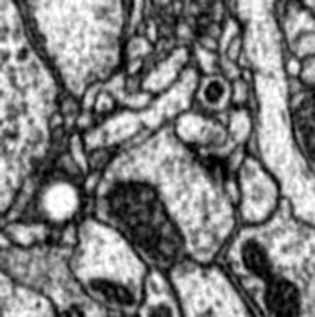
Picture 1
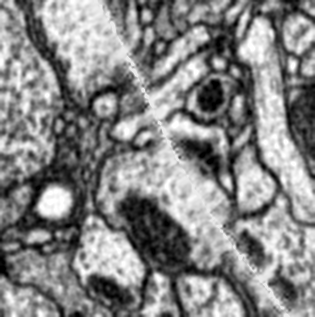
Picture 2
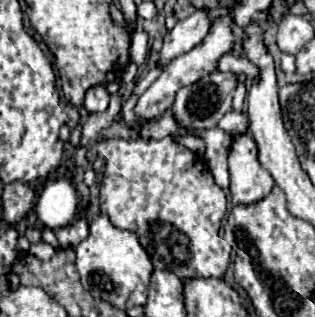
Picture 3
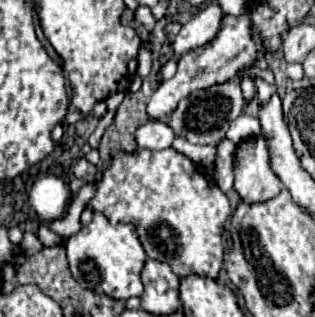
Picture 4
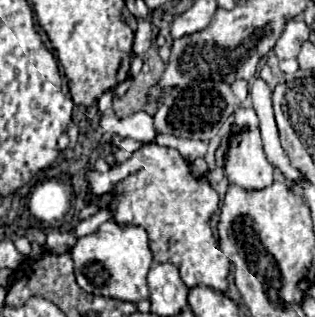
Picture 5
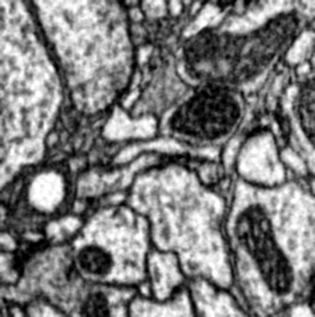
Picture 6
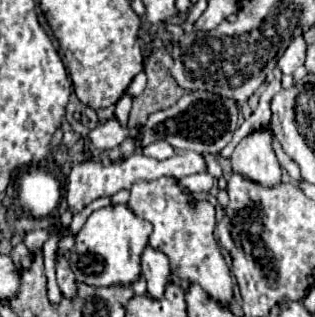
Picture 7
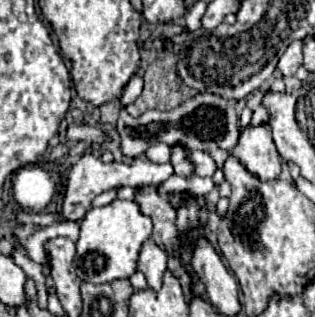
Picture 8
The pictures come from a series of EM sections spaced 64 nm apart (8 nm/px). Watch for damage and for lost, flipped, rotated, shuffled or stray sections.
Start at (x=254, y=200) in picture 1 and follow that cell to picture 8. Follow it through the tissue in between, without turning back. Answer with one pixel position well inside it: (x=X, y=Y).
(x=256, y=150)

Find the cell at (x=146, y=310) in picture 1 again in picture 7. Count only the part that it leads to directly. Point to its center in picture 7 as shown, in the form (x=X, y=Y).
(x=155, y=267)

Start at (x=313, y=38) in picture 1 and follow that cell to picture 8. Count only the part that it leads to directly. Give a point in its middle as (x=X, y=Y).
(x=291, y=61)

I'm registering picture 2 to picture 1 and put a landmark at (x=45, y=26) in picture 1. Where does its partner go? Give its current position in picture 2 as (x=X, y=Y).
(x=47, y=29)

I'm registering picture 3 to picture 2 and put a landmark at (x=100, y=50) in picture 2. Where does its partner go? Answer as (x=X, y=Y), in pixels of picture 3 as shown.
(x=90, y=41)

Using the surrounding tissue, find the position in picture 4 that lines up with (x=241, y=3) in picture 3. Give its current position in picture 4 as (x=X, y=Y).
(x=248, y=9)

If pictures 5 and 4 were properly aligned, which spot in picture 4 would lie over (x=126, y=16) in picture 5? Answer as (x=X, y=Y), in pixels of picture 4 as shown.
(x=133, y=23)

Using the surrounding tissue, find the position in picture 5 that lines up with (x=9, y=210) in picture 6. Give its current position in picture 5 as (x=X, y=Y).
(x=11, y=221)

